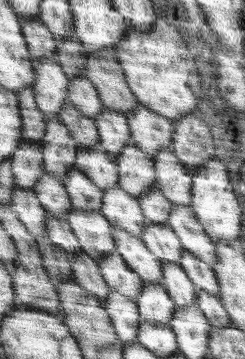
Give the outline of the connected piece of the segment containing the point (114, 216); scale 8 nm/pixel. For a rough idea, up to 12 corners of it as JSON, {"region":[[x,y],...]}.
{"region":[[121,185],[105,190],[101,211],[114,227],[142,237],[150,221]]}

